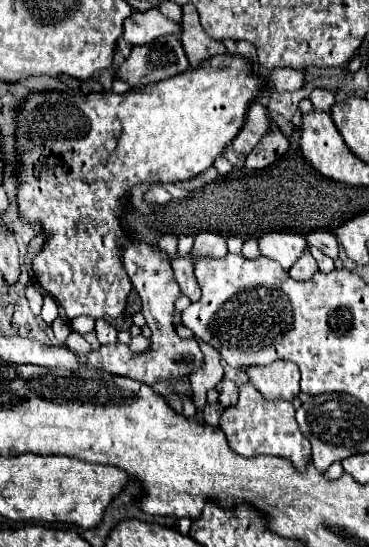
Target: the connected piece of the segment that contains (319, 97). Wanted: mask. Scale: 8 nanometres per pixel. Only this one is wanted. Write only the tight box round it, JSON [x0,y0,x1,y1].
[310,87,336,111]

